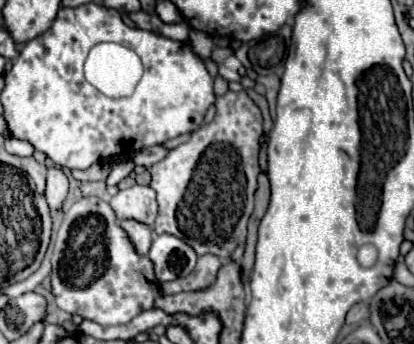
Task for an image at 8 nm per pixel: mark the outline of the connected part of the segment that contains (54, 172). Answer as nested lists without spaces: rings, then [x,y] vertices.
[[[48,165],[48,175],[46,175],[46,201],[52,211],[60,209],[64,199],[68,195],[68,177],[58,165]]]

